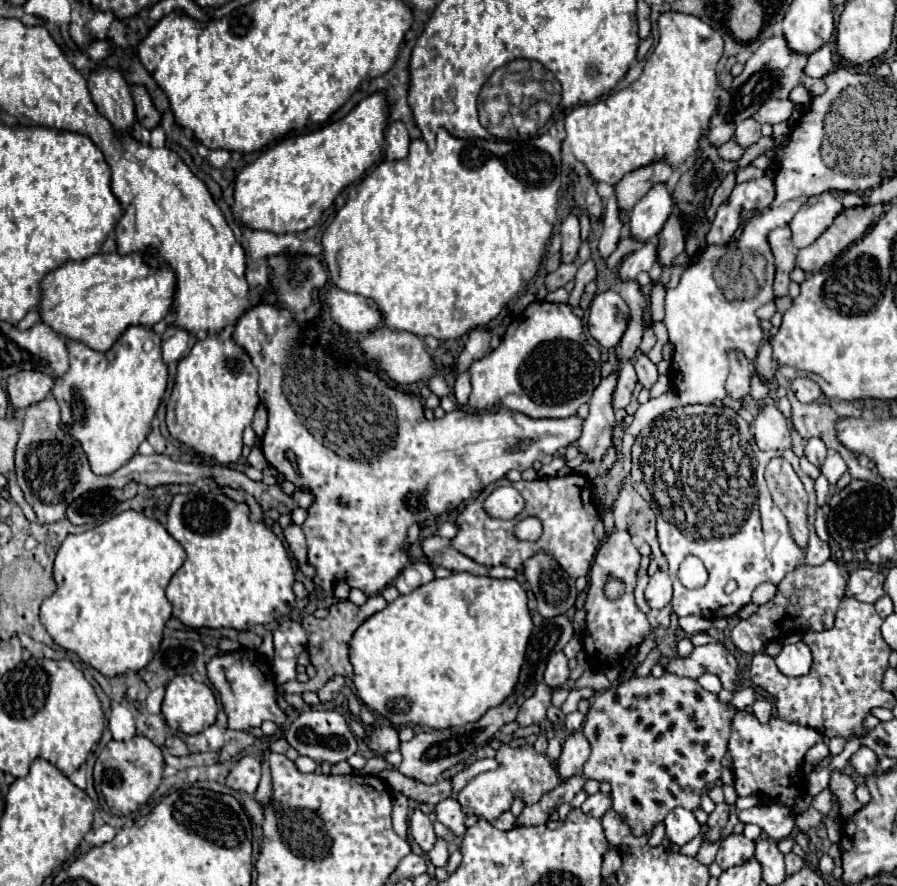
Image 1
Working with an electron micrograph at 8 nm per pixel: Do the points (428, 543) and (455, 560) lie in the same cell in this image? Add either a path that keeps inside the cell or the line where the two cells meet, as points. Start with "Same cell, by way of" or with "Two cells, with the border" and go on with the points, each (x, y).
Same cell, by way of (444, 549)

